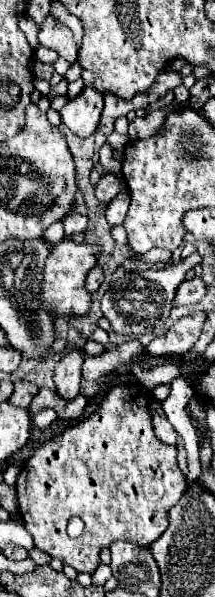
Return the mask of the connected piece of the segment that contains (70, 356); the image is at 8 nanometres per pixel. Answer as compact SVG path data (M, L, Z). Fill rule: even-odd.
M79 349L65 353L55 367L55 387L57 395L65 401L73 401L81 393L81 361L83 353Z

